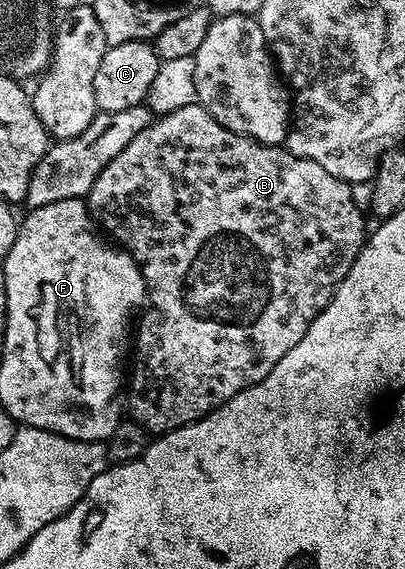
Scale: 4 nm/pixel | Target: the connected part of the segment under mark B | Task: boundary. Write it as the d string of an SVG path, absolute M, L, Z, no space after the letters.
M199 104L159 115L145 130L138 132L138 136L134 136L134 140L130 140L130 144L126 144L126 148L122 148L122 152L118 152L106 168L102 168L86 201L89 214L99 225L100 222L104 225L103 233L113 234L117 238L113 239L128 251L144 277L146 309L143 311L144 323L140 326L140 335L134 338L136 359L132 362L132 379L126 382L126 410L132 413L129 414L131 421L157 435L205 418L211 410L217 410L223 402L238 396L238 392L261 382L272 371L274 364L278 364L278 360L282 360L282 356L286 356L286 352L290 352L290 348L306 336L306 328L310 328L312 321L324 311L332 293L350 272L366 241L366 214L354 204L349 183L338 176L330 176L322 164L294 156L283 146L267 146L238 132L230 132L230 128L218 124L214 116L210 116Z

